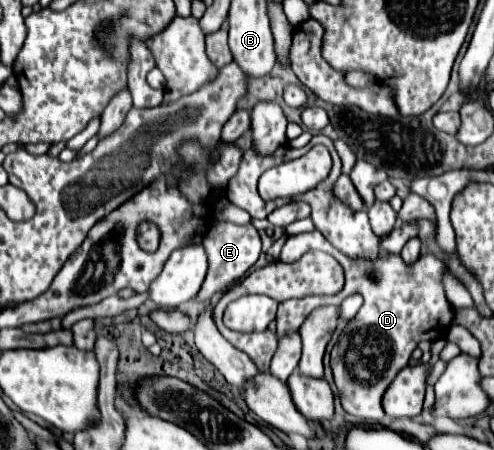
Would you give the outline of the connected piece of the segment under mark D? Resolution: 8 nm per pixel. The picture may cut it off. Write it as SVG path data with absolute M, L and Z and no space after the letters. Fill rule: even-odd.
M318 230L288 236L280 260L294 262L308 250L322 250L334 256L340 266L344 268L346 282L344 288L334 296L310 296L298 300L286 300L278 306L278 334L288 334L300 328L304 318L318 306L324 304L340 304L348 294L360 292L364 296L364 304L358 314L348 322L336 348L332 350L332 374L334 384L340 394L342 408L360 418L380 422L384 418L382 410L382 394L394 380L394 376L408 364L414 348L423 340L438 340L445 335L454 310L448 302L444 288L442 288L442 270L446 266L444 258L438 254L422 254L412 268L402 262L400 256L388 254L386 258L376 260L352 260L346 254L338 252ZM420 274L420 276L418 276Z

